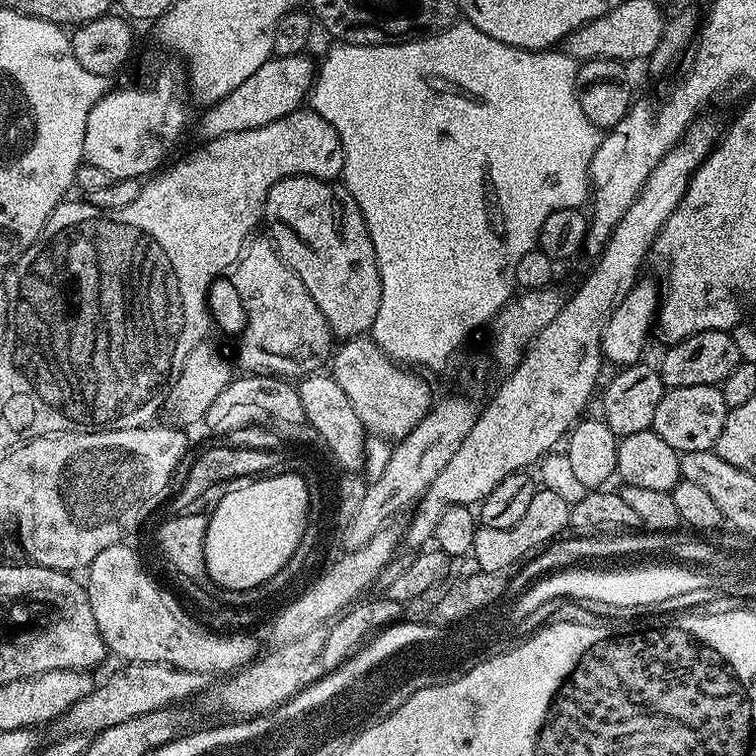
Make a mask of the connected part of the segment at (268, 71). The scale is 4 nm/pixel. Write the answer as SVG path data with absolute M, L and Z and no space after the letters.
M307 55L298 56L277 56L270 58L262 66L258 66L258 70L254 70L254 74L250 74L250 78L246 78L246 82L242 82L242 86L230 90L230 94L226 94L226 98L222 98L216 104L209 104L203 109L204 114L200 118L200 137L201 141L213 140L214 138L222 138L226 134L234 134L238 130L254 130L258 126L266 126L270 122L278 122L278 118L282 118L286 114L297 111L301 107L300 104L305 103L306 97L312 91L312 81L314 79L314 64L307 60Z

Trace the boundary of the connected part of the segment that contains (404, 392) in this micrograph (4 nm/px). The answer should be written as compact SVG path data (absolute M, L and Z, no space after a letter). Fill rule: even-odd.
M367 335L343 341L335 349L330 372L338 386L342 386L346 398L350 398L350 406L354 406L354 414L358 414L365 429L389 442L410 434L434 404L432 388L420 377L423 375L390 359Z

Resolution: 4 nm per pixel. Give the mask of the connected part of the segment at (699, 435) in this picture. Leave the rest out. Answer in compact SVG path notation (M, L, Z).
M717 385L669 388L662 402L658 402L658 410L654 410L651 431L656 432L658 438L662 438L662 442L666 442L666 446L673 448L677 454L694 450L711 452L718 442L718 434L722 434L722 426L726 426L729 411Z

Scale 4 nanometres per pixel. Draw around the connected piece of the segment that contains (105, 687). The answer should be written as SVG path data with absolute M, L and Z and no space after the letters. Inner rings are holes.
M124 662L120 669L109 680L95 685L86 698L74 702L62 717L64 732L69 736L88 736L106 730L110 726L118 726L122 722L130 722L130 718L138 718L142 714L150 714L154 710L171 708L179 705L179 700L186 700L198 692L203 693L209 687L210 678L206 674L198 674L190 670L178 670L174 666L155 664L154 662Z

